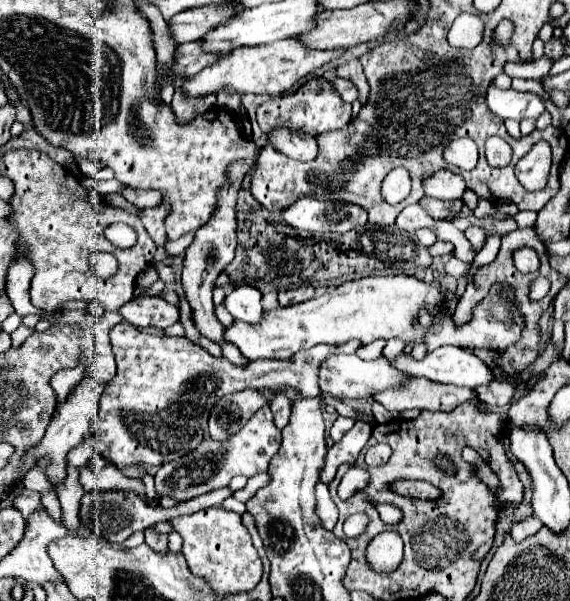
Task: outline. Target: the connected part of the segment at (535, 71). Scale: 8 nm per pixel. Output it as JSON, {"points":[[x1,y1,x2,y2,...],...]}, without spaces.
{"points":[[542,55,540,59,534,61,526,61,526,63,510,63,506,65,506,73,510,77,524,77,524,79,540,79,544,75,548,75,548,71,552,69,554,59,550,59,548,55]]}

